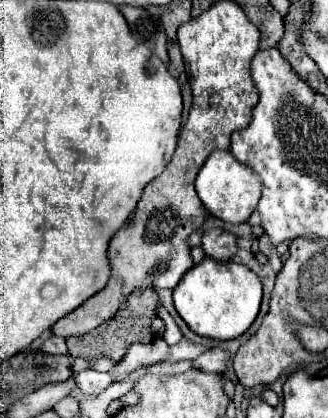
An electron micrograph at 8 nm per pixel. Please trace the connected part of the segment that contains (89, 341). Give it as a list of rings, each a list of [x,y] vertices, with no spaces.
[[[145,288],[141,292],[133,292],[127,302],[123,304],[123,308],[117,312],[115,318],[111,318],[109,322],[101,324],[99,328],[81,334],[81,336],[69,336],[67,338],[67,346],[69,346],[69,354],[73,358],[81,356],[81,358],[111,358],[111,360],[121,360],[127,352],[127,348],[131,344],[149,344],[153,342],[153,332],[151,332],[151,322],[157,316],[157,308],[159,308],[159,296],[153,288]]]

